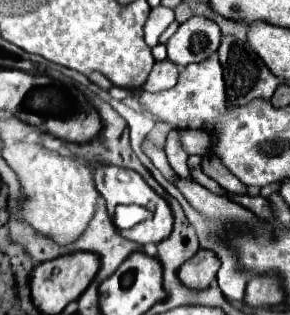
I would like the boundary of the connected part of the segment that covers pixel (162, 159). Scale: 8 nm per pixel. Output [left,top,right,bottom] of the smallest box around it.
[144,140,176,182]

